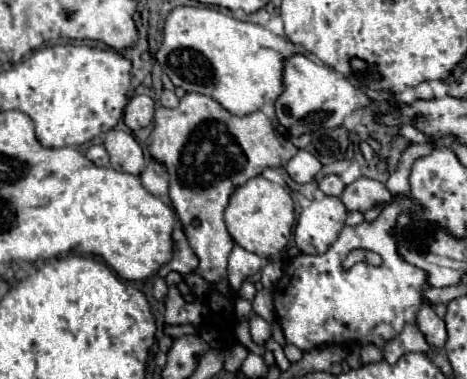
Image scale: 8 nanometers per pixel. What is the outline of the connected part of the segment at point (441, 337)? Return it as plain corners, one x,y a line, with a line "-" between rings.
423,302
417,310
417,326
423,332
429,346
433,346
437,350
441,350
445,346
445,342
447,342
445,322
435,314
435,310
427,302

